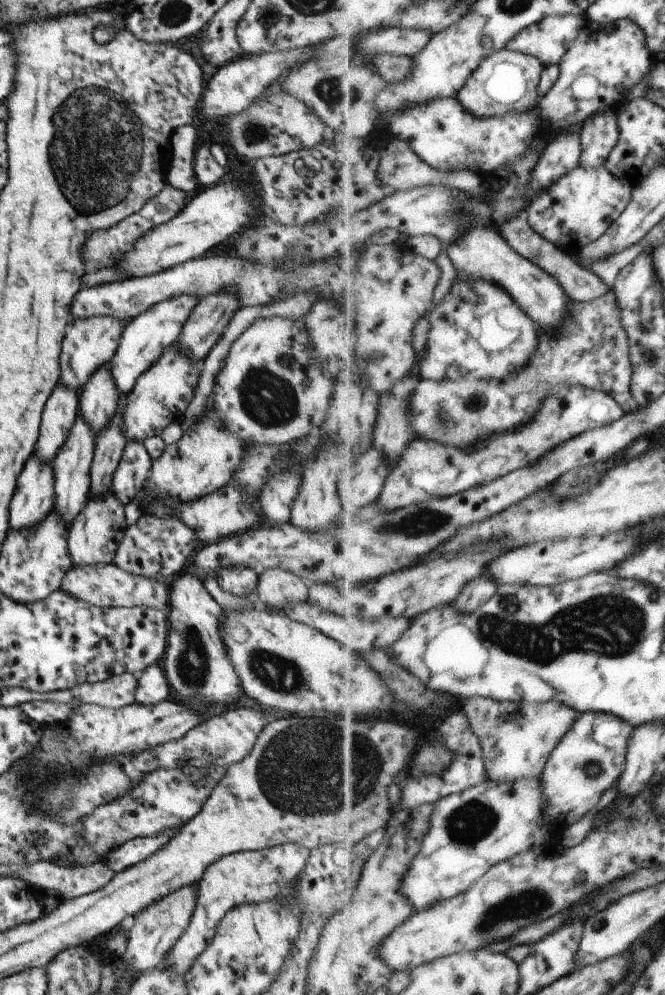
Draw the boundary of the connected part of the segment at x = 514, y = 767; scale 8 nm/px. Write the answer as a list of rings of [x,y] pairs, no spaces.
[[[485,697],[468,698],[465,714],[480,738],[489,776],[497,780],[503,778],[505,782],[541,776],[553,750],[579,716],[579,712],[555,700],[545,704],[511,704]]]

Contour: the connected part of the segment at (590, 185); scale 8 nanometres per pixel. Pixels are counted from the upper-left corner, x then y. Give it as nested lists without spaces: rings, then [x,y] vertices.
[[[580,164],[577,170],[533,197],[525,211],[537,234],[575,255],[589,243],[599,240],[622,216],[633,200],[634,189],[629,180],[612,173],[606,166],[588,169]]]

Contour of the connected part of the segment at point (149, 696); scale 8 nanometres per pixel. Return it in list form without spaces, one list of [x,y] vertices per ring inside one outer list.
[[[159,662],[151,663],[136,676],[134,702],[138,705],[154,704],[167,698],[168,682]]]

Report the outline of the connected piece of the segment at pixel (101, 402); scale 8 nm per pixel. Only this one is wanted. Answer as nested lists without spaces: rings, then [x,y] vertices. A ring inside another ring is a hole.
[[[110,360],[98,366],[84,384],[83,388],[79,388],[78,412],[85,419],[88,427],[94,432],[94,438],[96,438],[96,434],[108,425],[118,403],[119,394],[115,383],[112,381]]]

